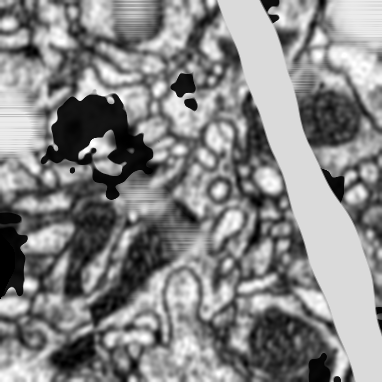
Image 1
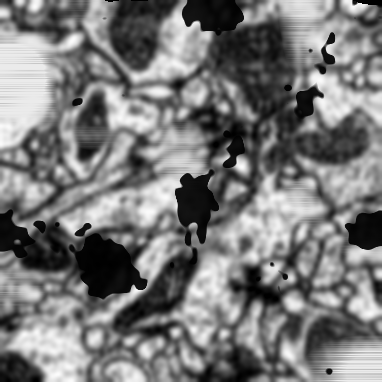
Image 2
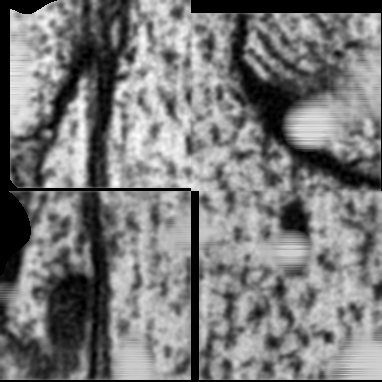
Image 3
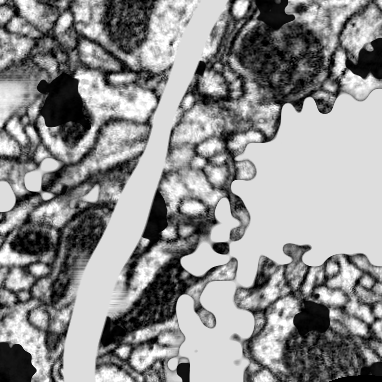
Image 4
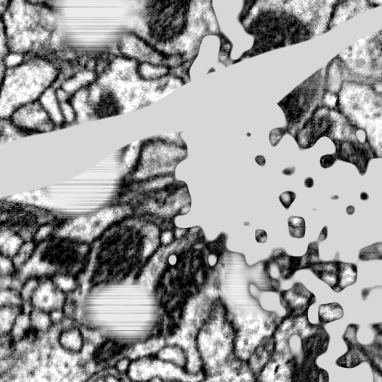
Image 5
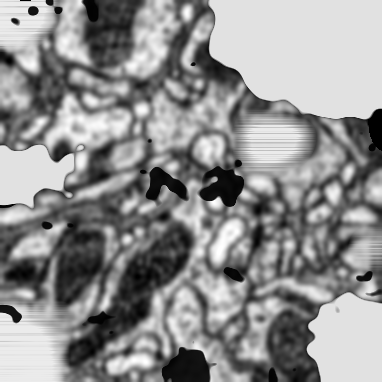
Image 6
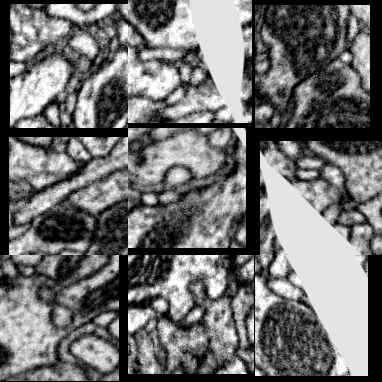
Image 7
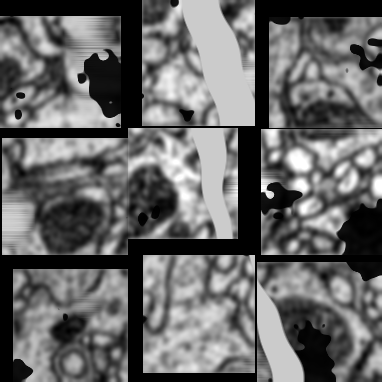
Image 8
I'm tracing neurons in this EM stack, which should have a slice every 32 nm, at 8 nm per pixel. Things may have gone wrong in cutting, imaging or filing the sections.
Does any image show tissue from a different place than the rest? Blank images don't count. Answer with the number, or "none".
3

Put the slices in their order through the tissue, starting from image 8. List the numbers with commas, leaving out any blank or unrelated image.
8, 1, 6, 5, 4, 7, 2

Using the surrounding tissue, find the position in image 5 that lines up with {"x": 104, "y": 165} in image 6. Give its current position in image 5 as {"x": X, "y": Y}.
{"x": 156, "y": 163}

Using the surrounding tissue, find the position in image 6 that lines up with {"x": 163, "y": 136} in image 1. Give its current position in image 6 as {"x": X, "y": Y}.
{"x": 148, "y": 157}

